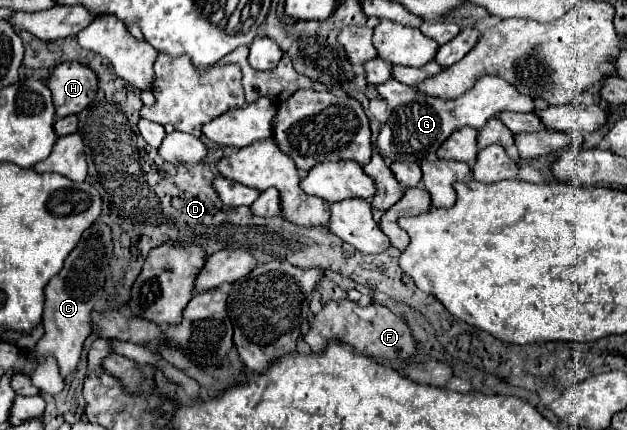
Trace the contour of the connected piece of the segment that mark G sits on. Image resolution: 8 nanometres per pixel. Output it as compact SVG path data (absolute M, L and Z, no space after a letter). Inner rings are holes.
M482 76L476 86L466 92L466 96L454 100L442 100L432 96L422 96L414 86L402 84L398 80L388 80L386 84L376 86L378 94L388 102L390 120L380 128L376 150L386 158L388 164L402 160L402 162L416 162L422 164L424 160L434 160L436 150L442 142L458 128L470 126L482 130L484 124L498 116L500 112L532 112L534 100L520 94L512 84L498 76Z

